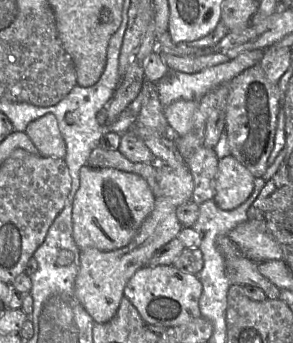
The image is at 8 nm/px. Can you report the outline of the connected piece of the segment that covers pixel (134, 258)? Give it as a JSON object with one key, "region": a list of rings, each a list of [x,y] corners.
{"region":[[[154,162],[159,171],[159,184],[162,189],[162,195],[155,197],[155,205],[149,216],[142,222],[136,235],[131,242],[120,249],[112,251],[101,251],[96,248],[86,248],[80,252],[80,269],[75,281],[75,295],[80,304],[85,308],[88,314],[96,323],[109,322],[117,313],[120,302],[124,296],[124,288],[131,277],[155,254],[157,250],[178,237],[182,225],[179,222],[176,209],[179,205],[191,200],[193,193],[193,177],[187,165],[182,167],[172,168],[166,164],[157,164]]]}

